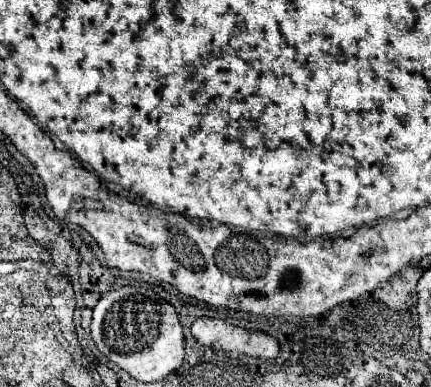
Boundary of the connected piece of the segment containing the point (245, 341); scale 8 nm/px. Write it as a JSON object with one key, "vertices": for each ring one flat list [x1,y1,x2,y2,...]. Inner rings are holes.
{"vertices":[[195,319,191,325,191,333,203,347,215,351,233,351,263,361,275,359,279,355,279,343,271,335,233,327,221,319]]}

